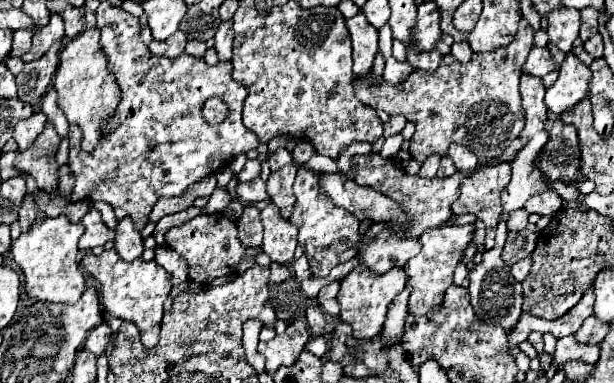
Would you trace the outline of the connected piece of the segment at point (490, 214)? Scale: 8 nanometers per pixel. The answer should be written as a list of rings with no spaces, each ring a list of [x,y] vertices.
[[[498,164],[498,166],[482,166],[476,170],[470,178],[462,180],[460,184],[460,198],[452,204],[454,214],[474,214],[480,218],[486,226],[486,232],[494,232],[496,236],[496,226],[502,216],[502,202],[500,202],[500,192],[508,186],[510,182],[510,164]]]

